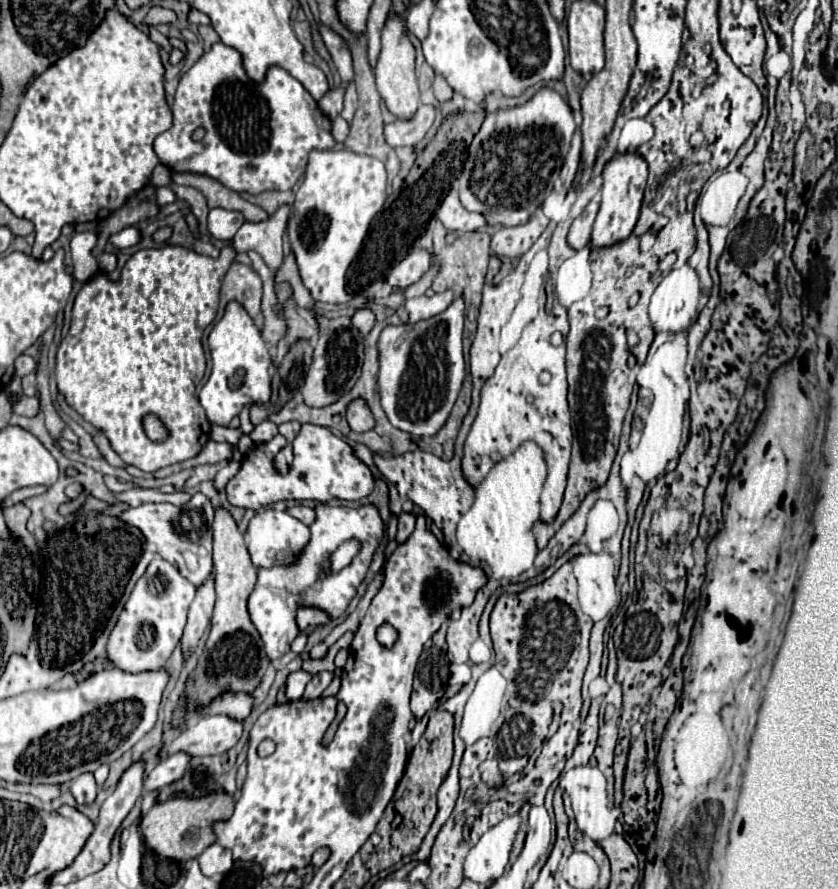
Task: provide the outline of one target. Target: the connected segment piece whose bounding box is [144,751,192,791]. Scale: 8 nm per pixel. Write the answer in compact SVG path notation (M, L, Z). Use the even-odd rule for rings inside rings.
M180 751L178 755L166 757L166 759L146 777L144 789L146 789L146 791L156 791L156 789L162 789L162 787L166 787L166 785L182 779L184 773L186 773L186 769L188 769L188 765L190 765L190 759L192 759L192 757L186 755L186 753L182 753L182 751Z

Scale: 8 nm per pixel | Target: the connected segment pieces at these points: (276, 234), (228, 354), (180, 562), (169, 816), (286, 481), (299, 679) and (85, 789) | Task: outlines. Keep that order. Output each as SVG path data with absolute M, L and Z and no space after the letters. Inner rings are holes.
M284 203L262 223L246 221L232 239L234 249L240 251L256 251L262 255L266 265L276 271L282 265L282 243L286 221L290 215L290 205Z
M236 301L227 305L222 319L213 326L208 343L212 353L212 373L200 391L200 405L204 407L210 423L228 425L244 405L266 403L270 399L272 357L260 329Z
M194 495L186 505L172 505L172 503L144 503L140 507L134 507L134 509L128 509L122 513L120 517L122 521L138 527L146 541L148 543L154 543L156 545L156 551L170 563L174 563L178 567L178 571L188 579L192 581L196 587L210 575L212 571L212 523L214 523L214 507L210 503L208 497L204 495Z
M214 793L214 795L202 797L202 799L182 799L182 797L168 799L166 803L156 803L142 817L142 823L140 823L142 841L148 849L152 849L160 857L168 857L168 859L176 859L176 861L188 861L188 859L198 857L206 847L210 847L216 841L212 825L216 821L230 819L232 811L234 811L234 799L228 793ZM190 827L196 827L198 833L192 841L184 841L182 835Z
M304 423L300 433L294 437L294 461L288 475L280 475L274 469L274 455L286 445L286 437L280 433L272 437L268 443L254 445L244 459L240 471L228 481L226 495L230 505L242 509L268 507L278 501L320 501L328 503L332 499L340 501L360 501L374 491L374 475L372 471L356 457L354 449L340 437L336 437L328 427Z
M294 671L288 675L286 679L286 697L292 701L292 699L300 699L302 693L304 693L304 687L308 683L308 673L306 671Z
M84 773L80 775L76 781L72 781L70 785L70 791L76 799L78 805L92 805L94 799L96 799L96 781L94 781L94 775L92 773Z

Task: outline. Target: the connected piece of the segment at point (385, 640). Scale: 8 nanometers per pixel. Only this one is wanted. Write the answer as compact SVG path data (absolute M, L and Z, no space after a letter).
M384 625L378 629L378 641L384 645L384 647L390 647L394 641L396 641L396 631L390 627L390 625Z

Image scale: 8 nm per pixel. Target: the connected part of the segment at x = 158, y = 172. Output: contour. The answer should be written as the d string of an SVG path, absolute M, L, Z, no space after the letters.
M162 163L156 165L156 169L154 169L154 173L152 173L152 179L150 179L150 185L154 185L154 187L166 187L166 185L170 185L170 183L172 183L172 179L170 179L170 169L164 167Z

